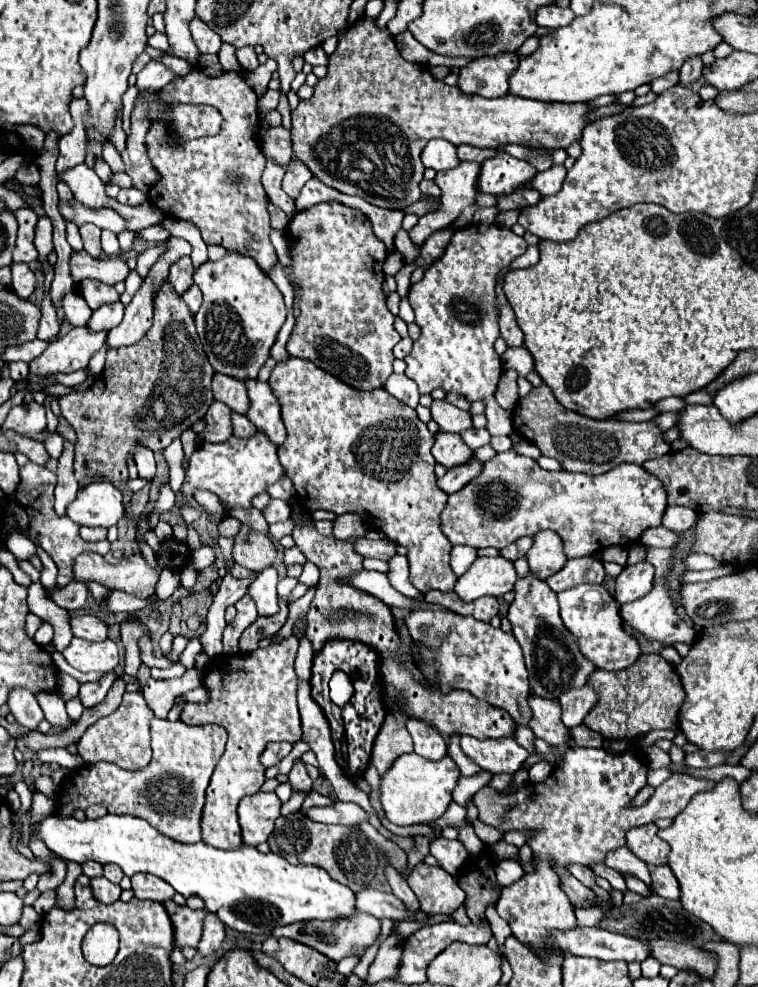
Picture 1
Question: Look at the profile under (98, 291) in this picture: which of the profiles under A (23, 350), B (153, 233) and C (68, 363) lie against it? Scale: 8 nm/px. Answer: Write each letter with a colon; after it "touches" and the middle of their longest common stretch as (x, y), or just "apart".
A: apart
B: apart
C: apart

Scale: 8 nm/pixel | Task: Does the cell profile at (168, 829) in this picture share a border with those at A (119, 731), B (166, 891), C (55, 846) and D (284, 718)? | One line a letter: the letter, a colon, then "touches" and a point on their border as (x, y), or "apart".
A: touches (123, 767)
B: apart
C: touches (154, 827)
D: touches (214, 768)

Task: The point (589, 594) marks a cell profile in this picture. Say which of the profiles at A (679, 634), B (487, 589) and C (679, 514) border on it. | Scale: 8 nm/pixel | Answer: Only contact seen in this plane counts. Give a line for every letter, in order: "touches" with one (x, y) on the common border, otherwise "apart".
A: touches (621, 615)
B: apart
C: apart

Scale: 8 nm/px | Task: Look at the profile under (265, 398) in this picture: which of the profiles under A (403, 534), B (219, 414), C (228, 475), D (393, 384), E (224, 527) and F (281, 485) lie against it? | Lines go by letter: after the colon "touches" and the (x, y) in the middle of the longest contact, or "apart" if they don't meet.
A: touches (280, 413)
B: apart
C: touches (267, 438)
D: apart
E: apart
F: apart

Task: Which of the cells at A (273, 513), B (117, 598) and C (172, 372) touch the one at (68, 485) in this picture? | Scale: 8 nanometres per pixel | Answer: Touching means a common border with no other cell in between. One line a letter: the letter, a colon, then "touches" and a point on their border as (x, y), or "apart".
A: apart
B: apart
C: touches (73, 469)

